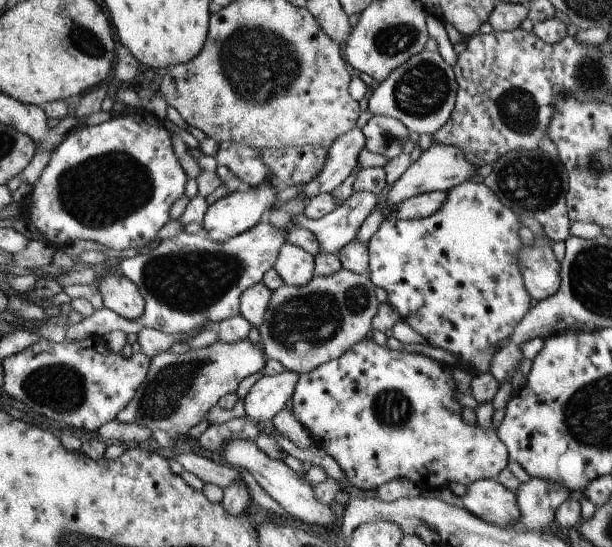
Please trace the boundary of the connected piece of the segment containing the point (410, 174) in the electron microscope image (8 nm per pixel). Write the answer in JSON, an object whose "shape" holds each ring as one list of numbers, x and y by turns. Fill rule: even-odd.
{"shape":[[435,143,425,150,394,183,393,189,388,194,387,205,384,207,385,219,390,219,394,207,399,202,427,192,448,192,463,182,467,182,477,173,475,163,466,156,460,147]]}

